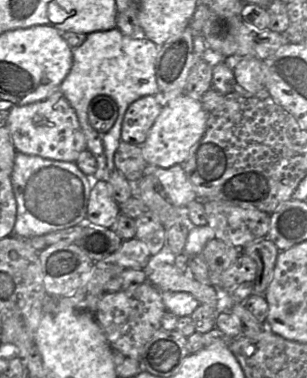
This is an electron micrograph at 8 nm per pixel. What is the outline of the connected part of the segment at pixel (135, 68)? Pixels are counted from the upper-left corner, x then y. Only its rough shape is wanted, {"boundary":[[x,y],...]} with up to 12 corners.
{"boundary":[[114,28],[73,48],[60,89],[76,112],[93,180],[107,183],[103,135],[89,103],[110,96],[117,119],[159,93],[160,47]]}

